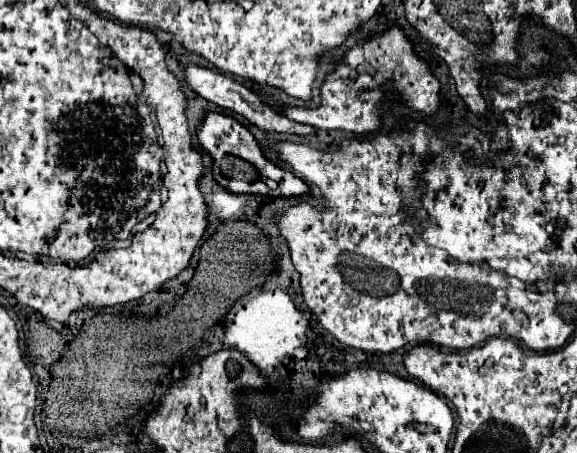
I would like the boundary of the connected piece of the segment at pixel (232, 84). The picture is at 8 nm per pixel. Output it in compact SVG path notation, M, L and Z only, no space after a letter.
M189 65L185 69L185 75L187 75L187 81L191 85L191 89L195 93L199 93L203 99L219 105L221 109L229 109L241 117L245 117L251 125L259 127L261 131L273 131L273 133L293 133L293 135L299 135L299 137L307 137L307 135L315 135L315 129L309 127L309 125L301 125L301 123L295 123L291 119L287 119L285 115L273 111L269 105L265 105L253 91L249 91L247 87L243 87L241 83L233 81L231 77L227 75L221 75L221 73L213 73L205 67L199 67L199 65Z

